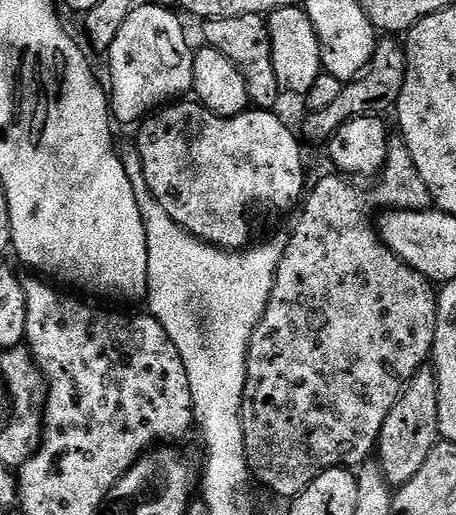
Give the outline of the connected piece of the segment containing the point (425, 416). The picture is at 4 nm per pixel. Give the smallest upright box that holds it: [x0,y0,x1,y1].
[376,368,440,488]

